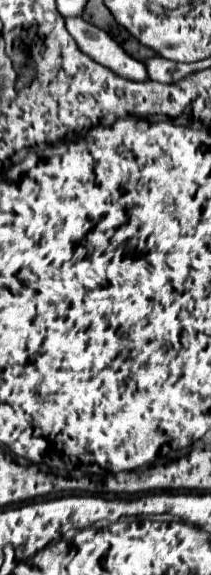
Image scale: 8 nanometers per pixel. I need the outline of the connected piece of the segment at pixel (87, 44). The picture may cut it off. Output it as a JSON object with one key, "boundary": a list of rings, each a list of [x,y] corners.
{"boundary":[[[82,17],[66,19],[66,29],[76,39],[82,53],[86,53],[96,63],[112,69],[116,75],[130,81],[148,81],[146,65],[130,57],[106,31],[96,25],[86,23]]]}

